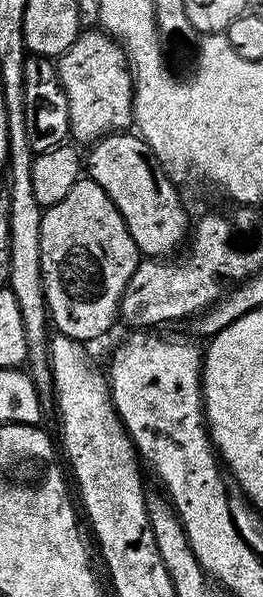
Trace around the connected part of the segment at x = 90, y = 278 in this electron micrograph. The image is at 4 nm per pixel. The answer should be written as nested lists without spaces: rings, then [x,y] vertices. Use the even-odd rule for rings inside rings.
[[[80,179],[60,199],[42,214],[40,223],[40,263],[42,264],[42,290],[46,293],[46,312],[59,334],[81,343],[102,337],[119,320],[118,304],[136,271],[140,254],[120,211],[108,199],[104,187],[95,181]]]

